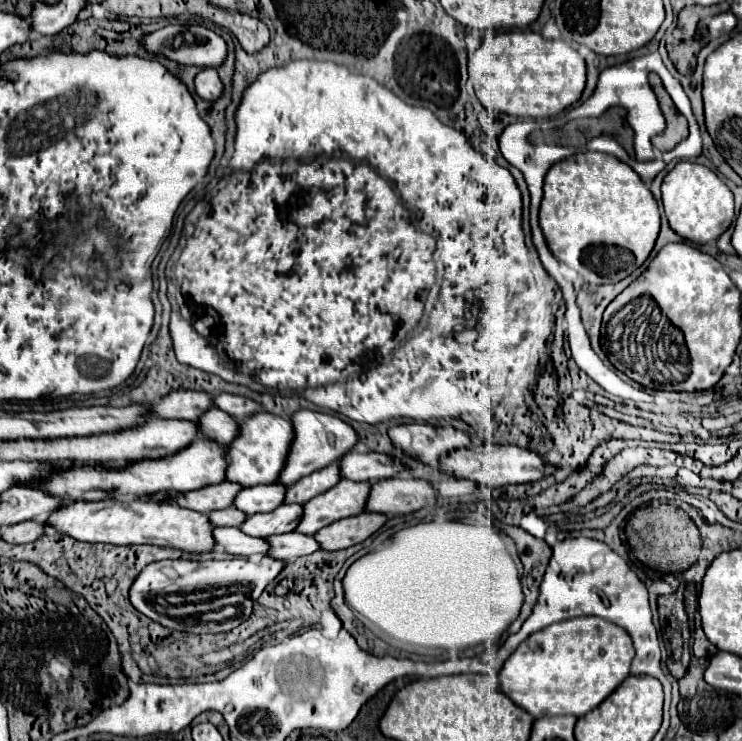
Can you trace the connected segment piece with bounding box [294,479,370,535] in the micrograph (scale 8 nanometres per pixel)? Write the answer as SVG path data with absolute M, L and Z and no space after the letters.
M342 479L332 489L320 493L304 505L302 523L294 531L312 535L320 527L326 527L338 519L358 515L364 511L370 493L370 483L354 483Z

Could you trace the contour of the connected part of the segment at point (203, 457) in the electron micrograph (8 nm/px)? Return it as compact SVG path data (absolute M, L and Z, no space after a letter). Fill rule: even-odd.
M206 437L194 439L188 447L180 449L174 455L166 455L160 459L138 459L128 461L124 467L106 467L106 465L78 465L70 467L70 471L62 471L62 475L54 475L50 483L38 483L48 495L66 501L102 501L102 499L122 499L122 497L148 497L158 491L194 491L206 485L222 483L226 471L226 451L218 447L214 441Z

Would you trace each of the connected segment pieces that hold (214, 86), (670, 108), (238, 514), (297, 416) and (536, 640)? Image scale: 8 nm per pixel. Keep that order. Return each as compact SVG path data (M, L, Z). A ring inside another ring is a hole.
M202 69L196 77L194 77L194 91L202 97L202 99L218 99L222 95L222 81L216 75L216 69Z
M650 73L650 85L652 85L652 89L654 89L656 97L658 97L662 115L664 115L664 119L666 119L666 129L664 129L664 133L658 135L658 137L654 137L654 139L652 139L652 145L664 153L664 151L674 149L682 139L688 137L688 123L686 123L686 119L678 113L678 109L674 107L670 95L666 93L666 89L664 89L664 85L662 85L662 81L660 81L660 77L658 77L656 73Z
M226 507L226 509L220 509L220 511L210 511L208 519L216 527L222 527L222 525L230 527L230 525L240 525L246 519L246 515L238 509L234 509L234 507Z
M302 409L290 417L290 423L294 427L294 439L290 443L290 451L288 451L288 457L284 463L284 471L280 471L280 477L278 477L278 481L284 483L284 487L290 487L300 477L310 475L314 471L320 471L324 467L336 463L344 453L348 453L348 449L352 445L358 443L356 431L348 423L340 421L334 415Z
M576 617L554 623L538 633L532 633L526 641L522 641L518 649L502 665L498 681L502 693L510 697L514 703L518 703L518 707L522 707L534 719L562 717L562 715L582 717L594 707L598 707L628 677L632 659L634 659L632 639L622 627L602 617Z

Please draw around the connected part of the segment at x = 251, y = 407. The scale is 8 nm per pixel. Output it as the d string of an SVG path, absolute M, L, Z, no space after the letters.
M230 393L216 395L214 407L228 413L228 415L234 415L234 419L246 419L246 417L254 415L254 411L260 411L258 403L244 399L244 397L238 397L238 395L230 395Z

